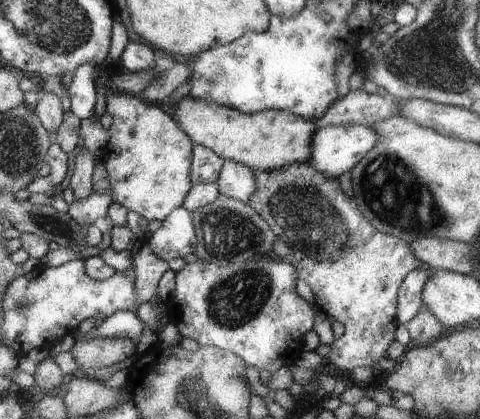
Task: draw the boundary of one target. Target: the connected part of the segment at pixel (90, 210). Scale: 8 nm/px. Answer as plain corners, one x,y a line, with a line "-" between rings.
111,189
104,192
92,191
85,201
74,200
69,204
68,216
82,225
94,225
98,217
106,217
108,207
114,202

